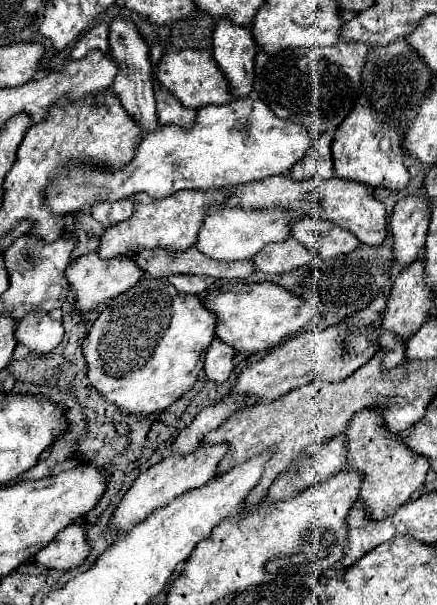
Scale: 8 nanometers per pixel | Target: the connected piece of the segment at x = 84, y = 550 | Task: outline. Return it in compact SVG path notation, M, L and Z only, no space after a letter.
M73 523L63 531L59 531L53 543L43 547L35 555L35 561L47 565L49 569L67 571L79 567L87 555L89 555L89 545L85 541L83 527L79 523Z

